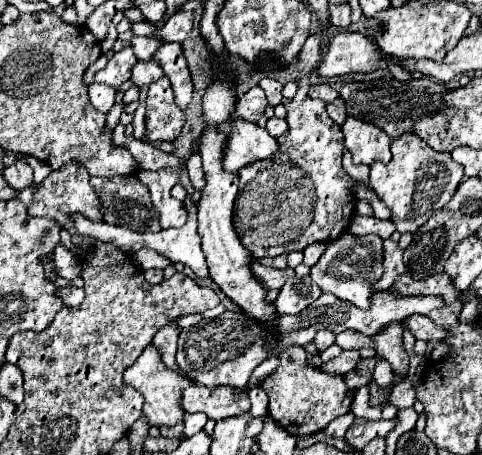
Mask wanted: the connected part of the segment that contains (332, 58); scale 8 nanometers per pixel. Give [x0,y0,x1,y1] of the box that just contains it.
[316,30,388,78]

